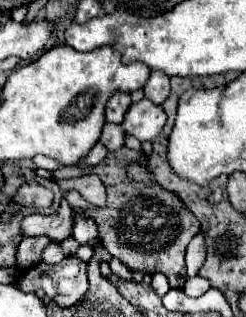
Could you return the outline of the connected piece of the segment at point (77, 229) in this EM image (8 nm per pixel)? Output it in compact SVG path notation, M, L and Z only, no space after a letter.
M78 214L76 216L76 222L74 222L74 240L80 242L82 246L88 246L90 242L94 242L98 238L98 232L96 232L96 224L84 216L84 214Z

